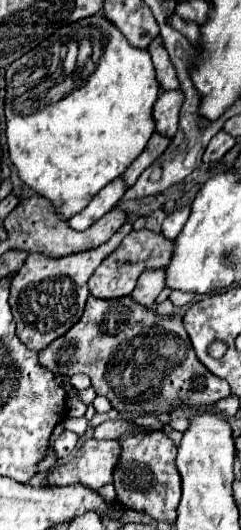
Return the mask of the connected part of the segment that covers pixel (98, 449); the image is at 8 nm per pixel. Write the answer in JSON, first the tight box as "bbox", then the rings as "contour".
{"bbox":[49,439,119,491],"contour":[[[87,439],[71,461],[59,465],[49,475],[49,483],[71,485],[83,483],[95,491],[107,483],[113,483],[113,469],[119,463],[119,441],[97,441]]]}

